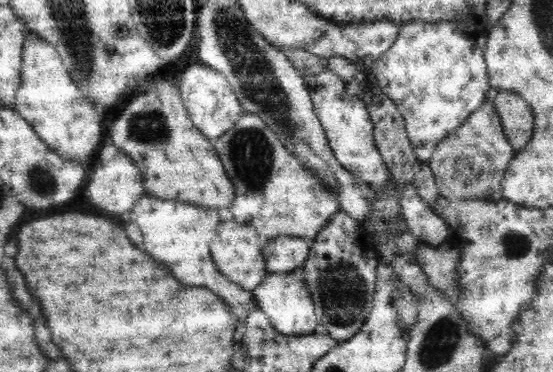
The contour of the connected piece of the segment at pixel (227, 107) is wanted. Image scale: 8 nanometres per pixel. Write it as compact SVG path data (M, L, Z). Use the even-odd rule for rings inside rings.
M203 63L186 68L180 78L179 90L194 126L213 142L230 130L244 113L239 98L228 79Z

